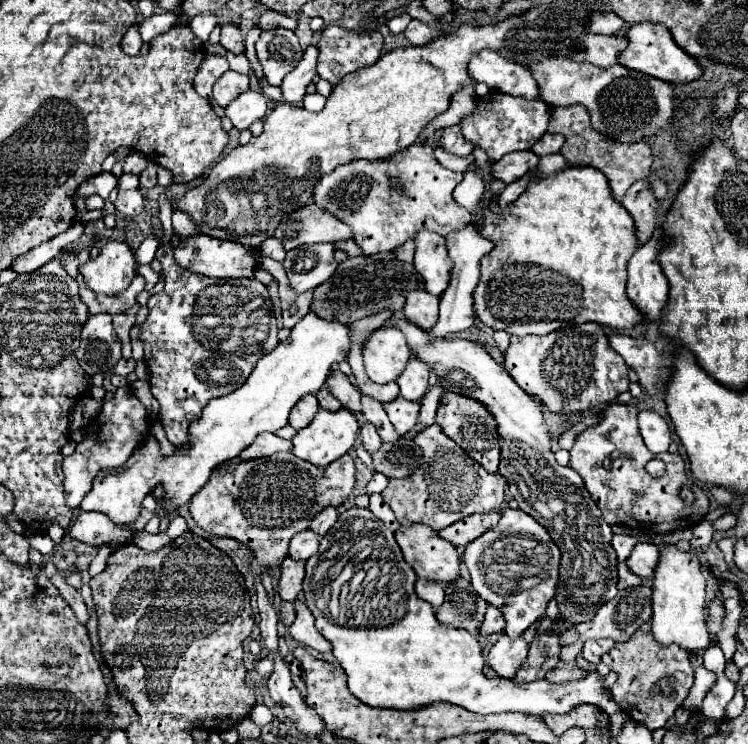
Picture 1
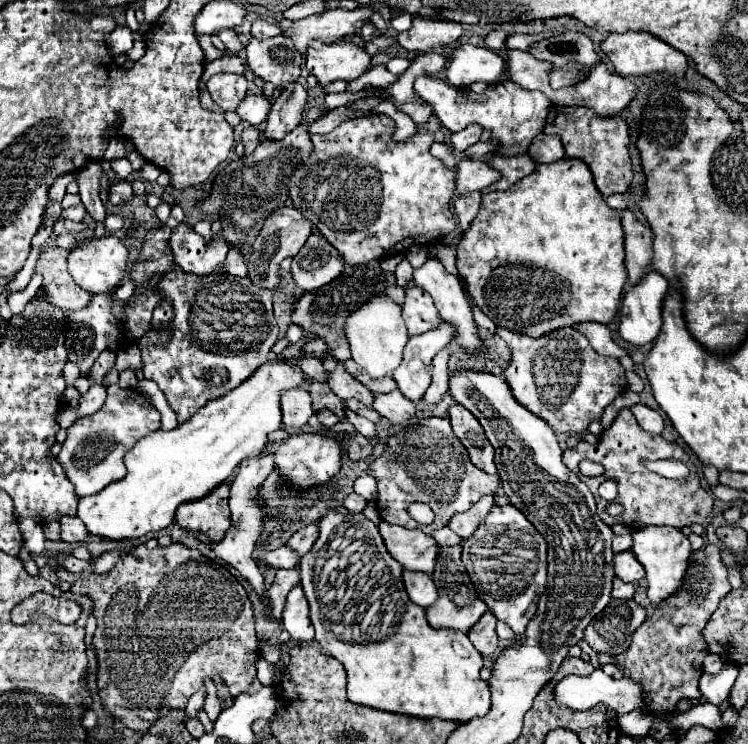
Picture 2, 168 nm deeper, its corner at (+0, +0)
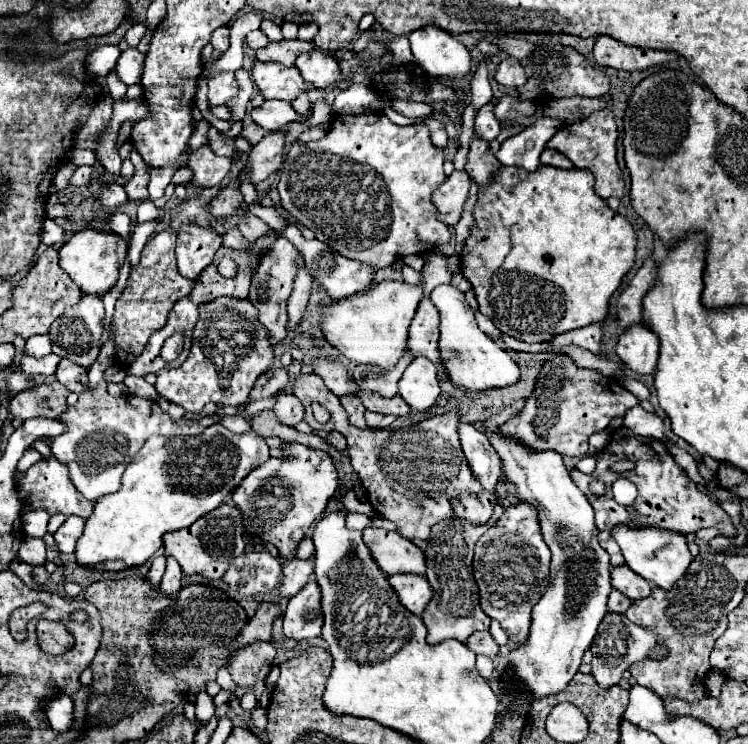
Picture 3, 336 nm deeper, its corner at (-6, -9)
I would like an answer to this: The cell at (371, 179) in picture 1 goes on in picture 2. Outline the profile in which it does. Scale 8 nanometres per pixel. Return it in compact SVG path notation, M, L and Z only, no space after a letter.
M372 115L342 121L326 135L312 135L314 151L306 161L300 161L288 181L288 197L292 205L312 221L312 225L342 253L348 265L362 265L382 259L390 253L400 253L410 245L430 245L456 231L456 215L450 209L454 195L454 171L446 169L430 155L434 135L418 131L410 139L394 141L396 123L386 115Z

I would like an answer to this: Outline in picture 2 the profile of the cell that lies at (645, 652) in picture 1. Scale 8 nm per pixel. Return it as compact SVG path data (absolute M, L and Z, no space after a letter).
M706 545L692 551L686 577L676 595L670 595L668 599L654 605L646 597L646 587L636 585L634 601L644 607L646 621L634 633L630 649L618 655L616 661L630 671L632 679L642 683L650 711L654 715L662 715L662 711L674 709L682 699L698 699L702 695L698 689L698 679L702 675L702 661L708 653L702 629L710 615L718 609L720 599L724 599L732 589L726 579L726 571L728 567L722 561L720 547Z

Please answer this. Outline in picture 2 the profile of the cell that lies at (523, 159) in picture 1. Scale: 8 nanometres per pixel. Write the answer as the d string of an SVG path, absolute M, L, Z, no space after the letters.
M464 157L456 167L456 189L454 195L468 195L472 191L482 191L490 183L498 181L498 171L488 167L484 161Z

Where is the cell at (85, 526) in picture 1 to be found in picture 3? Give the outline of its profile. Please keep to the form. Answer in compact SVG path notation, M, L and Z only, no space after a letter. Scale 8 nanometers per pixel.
M70 516L66 522L54 532L54 540L64 554L74 554L76 540L80 538L80 532L84 532L84 520L80 516Z

